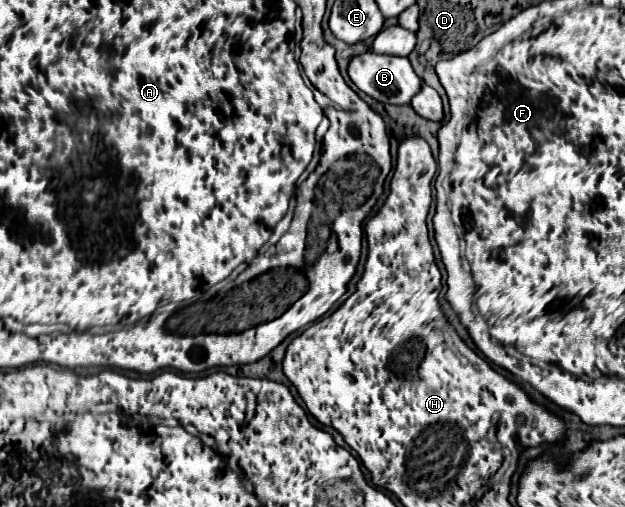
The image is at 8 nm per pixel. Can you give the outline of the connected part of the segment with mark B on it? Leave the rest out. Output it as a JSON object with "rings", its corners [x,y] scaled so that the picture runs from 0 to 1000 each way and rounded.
{"rings":[[[586,101],[579,108],[563,112],[557,128],[557,148],[563,164],[592,187],[595,195],[608,203],[624,203],[624,207],[653,207],[656,195],[672,179],[675,160],[662,144],[653,112],[634,112],[634,108],[605,108],[598,101]]]}

